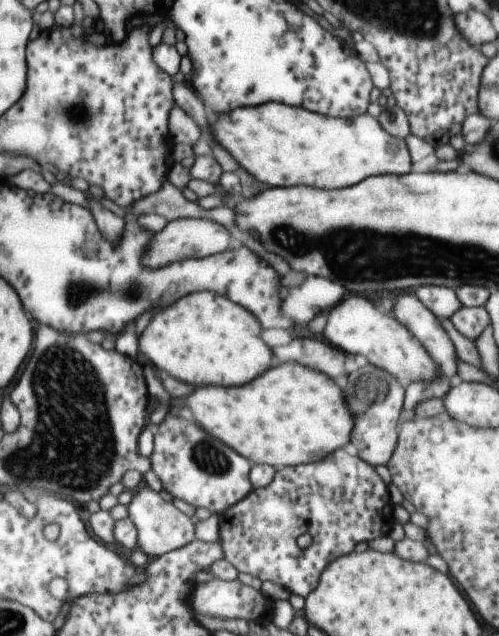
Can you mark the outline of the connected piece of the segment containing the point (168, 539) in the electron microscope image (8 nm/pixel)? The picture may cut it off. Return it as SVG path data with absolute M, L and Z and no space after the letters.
M145 484L133 491L132 500L126 505L127 518L137 530L137 547L142 553L152 558L165 556L175 549L189 545L196 538L194 525L190 518L179 512L170 502L164 502L158 493Z

